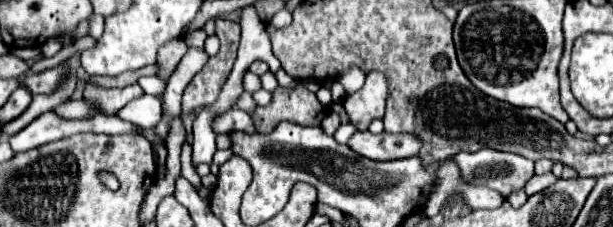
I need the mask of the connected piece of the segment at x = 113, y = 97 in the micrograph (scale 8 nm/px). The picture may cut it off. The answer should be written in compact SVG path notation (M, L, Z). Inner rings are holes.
M138 83L128 85L124 89L102 89L92 85L84 89L84 101L96 107L100 115L118 115L118 111L126 103L130 103L132 99L138 99L140 95L142 95L142 87Z

